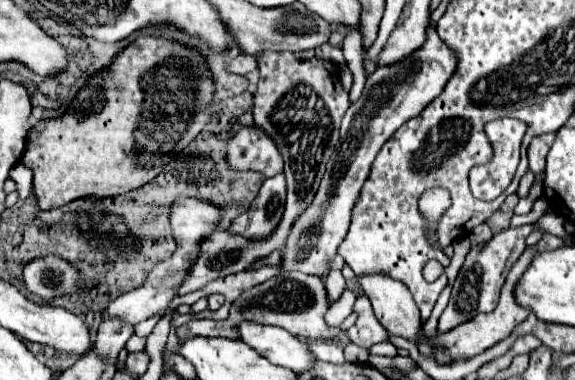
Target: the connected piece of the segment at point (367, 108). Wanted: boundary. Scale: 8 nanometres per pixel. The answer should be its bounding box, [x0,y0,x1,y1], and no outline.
[282,28,458,278]

